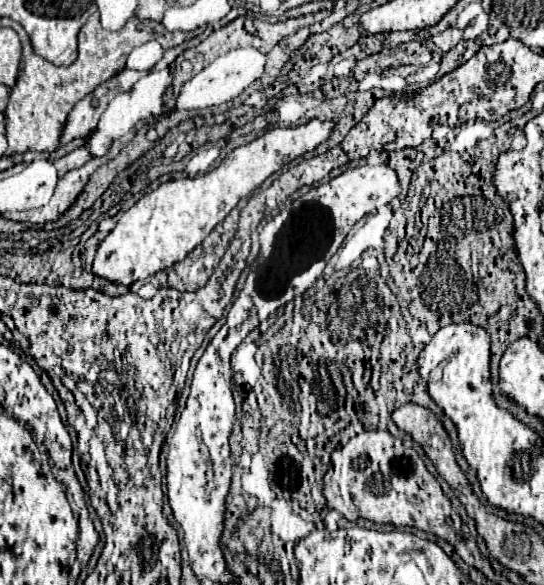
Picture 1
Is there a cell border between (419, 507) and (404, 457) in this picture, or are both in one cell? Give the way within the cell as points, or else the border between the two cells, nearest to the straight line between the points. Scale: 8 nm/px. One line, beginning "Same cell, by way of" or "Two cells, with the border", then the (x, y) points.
Same cell, by way of (412, 500)

